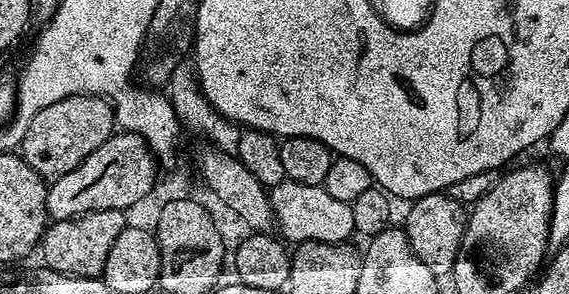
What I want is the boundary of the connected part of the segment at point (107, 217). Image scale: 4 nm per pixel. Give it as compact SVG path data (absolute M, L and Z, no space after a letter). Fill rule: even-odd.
M91 211L78 219L49 222L44 228L44 237L38 244L39 254L44 254L43 266L67 275L101 278L106 257L110 257L110 245L114 245L114 237L118 237L126 225L124 218L126 215L123 211Z

